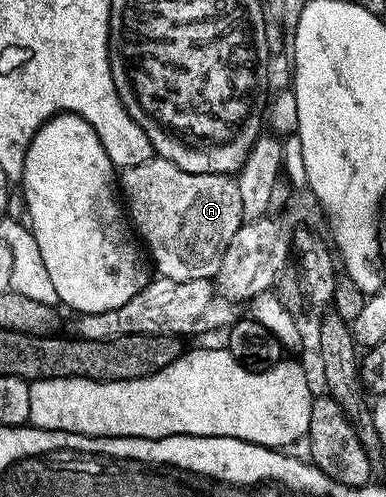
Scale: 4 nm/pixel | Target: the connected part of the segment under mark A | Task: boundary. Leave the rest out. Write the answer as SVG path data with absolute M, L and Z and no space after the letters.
M153 156L151 161L123 170L118 177L118 189L155 272L157 269L160 277L171 281L215 278L222 267L222 259L226 259L230 239L238 235L246 221L235 176L182 171L182 167L170 163L165 157Z

